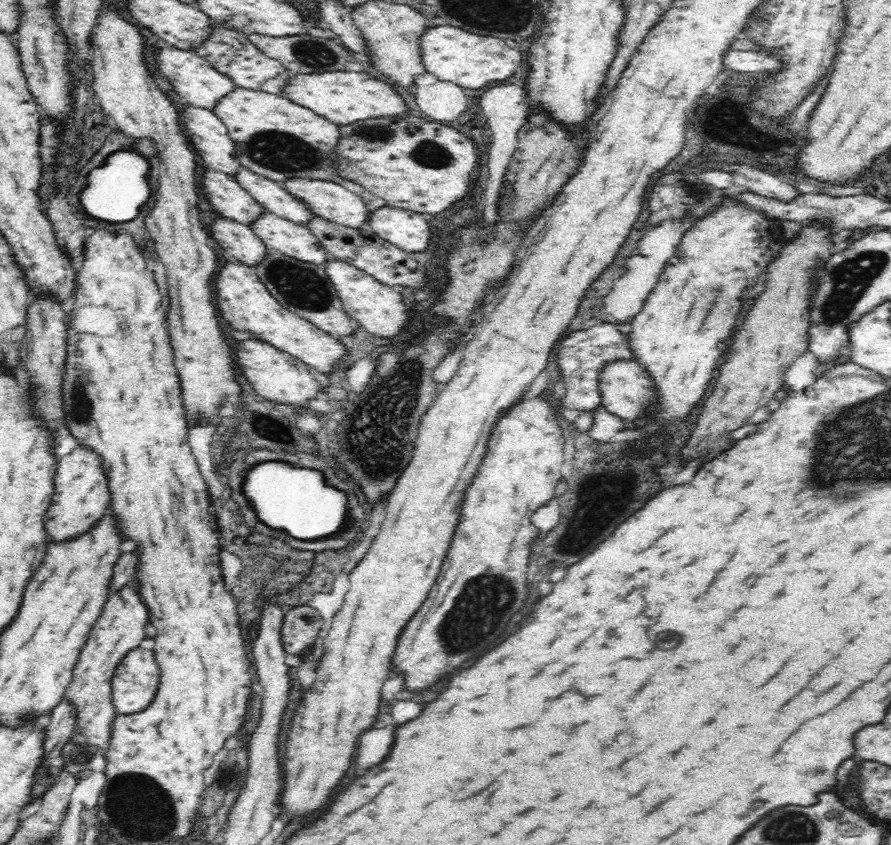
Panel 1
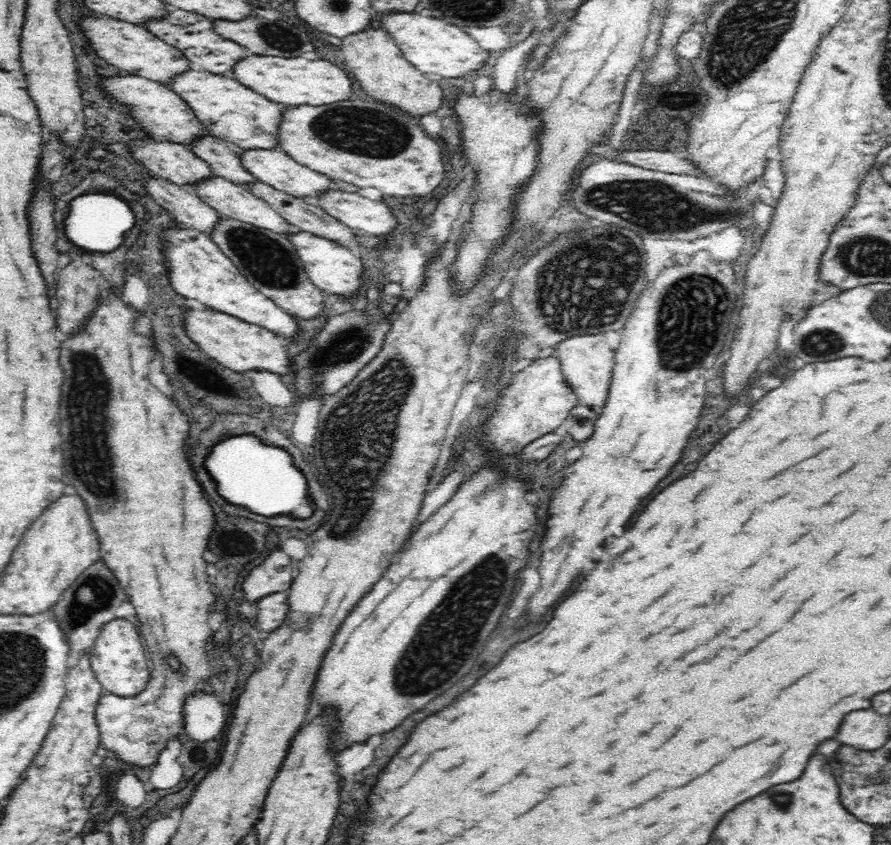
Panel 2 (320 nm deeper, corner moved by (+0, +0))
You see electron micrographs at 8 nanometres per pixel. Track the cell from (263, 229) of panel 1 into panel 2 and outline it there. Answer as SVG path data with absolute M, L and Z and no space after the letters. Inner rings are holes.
M214 176L214 178L206 180L206 182L194 184L193 188L204 202L218 210L224 220L246 221L248 224L257 225L260 228L268 229L285 237L300 231L293 224L282 218L278 211L273 209L265 200L252 194L252 191L248 190L248 188L238 186L225 178Z

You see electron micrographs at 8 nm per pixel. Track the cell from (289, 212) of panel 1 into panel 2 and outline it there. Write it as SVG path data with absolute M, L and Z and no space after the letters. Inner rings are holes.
M204 136L191 145L196 156L202 157L213 168L216 176L225 178L238 186L246 187L259 180L244 168L240 159L241 150L231 143L212 136Z

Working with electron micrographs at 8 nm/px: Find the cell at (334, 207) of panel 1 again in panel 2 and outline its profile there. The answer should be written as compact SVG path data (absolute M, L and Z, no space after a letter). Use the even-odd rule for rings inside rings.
M282 149L241 151L240 159L242 159L244 168L250 171L259 181L296 198L315 202L326 192L336 190L334 179L300 164Z

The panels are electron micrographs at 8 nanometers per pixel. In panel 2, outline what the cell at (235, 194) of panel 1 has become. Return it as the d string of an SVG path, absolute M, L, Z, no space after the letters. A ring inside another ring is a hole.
M151 138L134 140L129 148L134 157L144 163L152 176L176 186L194 187L198 182L214 178L213 168L202 157L196 156L191 146L158 142Z

